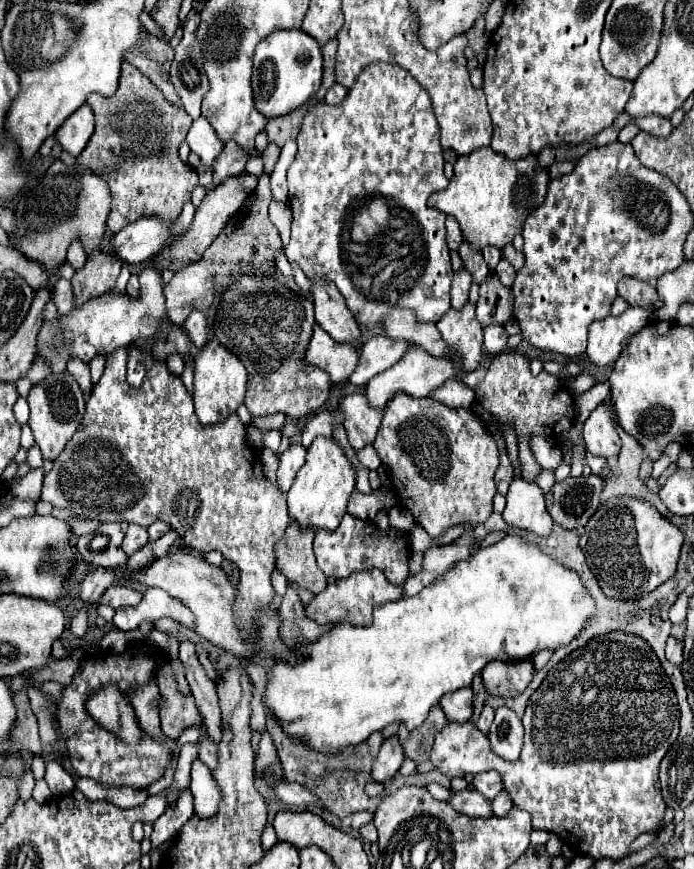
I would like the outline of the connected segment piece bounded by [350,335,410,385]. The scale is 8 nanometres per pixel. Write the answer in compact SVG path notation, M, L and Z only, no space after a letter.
M376 335L362 345L362 353L354 373L350 375L350 383L366 385L376 373L388 369L390 365L398 363L400 357L408 351L410 343L402 339L390 339L386 335Z

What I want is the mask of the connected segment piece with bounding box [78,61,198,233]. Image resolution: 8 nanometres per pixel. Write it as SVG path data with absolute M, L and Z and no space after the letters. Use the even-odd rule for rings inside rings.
M128 61L122 63L116 93L102 99L90 93L86 105L94 111L96 129L86 149L78 155L78 163L106 179L112 191L112 209L106 227L118 233L142 217L158 217L164 223L174 221L198 185L198 173L178 157L178 145L192 127L190 115L182 107L168 103L162 91Z

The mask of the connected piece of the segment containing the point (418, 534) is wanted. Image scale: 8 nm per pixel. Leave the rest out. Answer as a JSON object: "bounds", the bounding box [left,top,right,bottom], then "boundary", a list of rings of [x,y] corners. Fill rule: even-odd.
{"bounds":[408,525,436,553],"boundary":[[[414,525],[408,531],[408,537],[410,537],[410,545],[412,545],[414,551],[422,551],[424,553],[426,549],[430,549],[430,547],[436,545],[434,539],[430,539],[430,535],[426,531],[422,531],[422,527],[418,527],[418,525]]]}

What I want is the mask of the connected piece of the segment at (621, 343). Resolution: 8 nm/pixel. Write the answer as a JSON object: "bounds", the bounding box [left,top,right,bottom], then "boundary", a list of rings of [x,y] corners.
{"bounds":[586,307,652,365],"boundary":[[[628,307],[622,315],[596,321],[590,327],[588,349],[586,355],[594,365],[608,365],[614,363],[622,349],[628,345],[630,337],[636,335],[642,327],[652,321],[650,311],[642,311],[640,307]]]}

